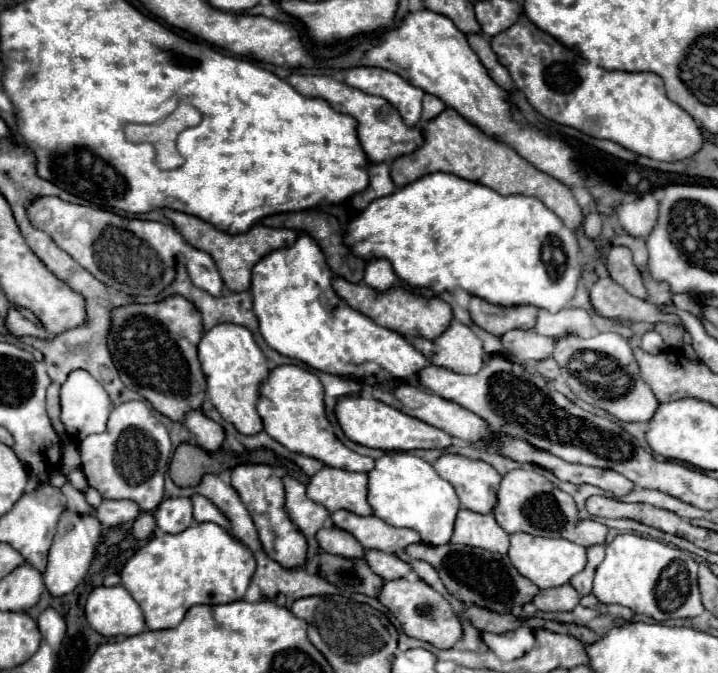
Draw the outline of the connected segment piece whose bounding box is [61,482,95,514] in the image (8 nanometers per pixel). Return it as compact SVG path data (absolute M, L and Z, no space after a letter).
M69 482L61 488L61 492L67 496L67 500L69 500L69 508L71 508L73 512L89 512L89 514L95 514L95 510L87 504L85 496L83 496L79 490L75 490Z

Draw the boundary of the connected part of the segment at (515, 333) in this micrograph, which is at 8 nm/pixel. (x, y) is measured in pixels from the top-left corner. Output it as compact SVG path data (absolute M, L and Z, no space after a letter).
M509 330L501 336L503 348L517 360L543 360L553 352L553 340L537 334L535 330Z

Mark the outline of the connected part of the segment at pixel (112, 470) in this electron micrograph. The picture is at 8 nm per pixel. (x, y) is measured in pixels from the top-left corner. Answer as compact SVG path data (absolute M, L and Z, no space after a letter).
M139 400L115 406L107 430L89 434L79 444L83 458L83 472L91 488L99 490L103 498L133 500L141 512L153 512L163 500L163 478L171 458L171 440L161 420Z

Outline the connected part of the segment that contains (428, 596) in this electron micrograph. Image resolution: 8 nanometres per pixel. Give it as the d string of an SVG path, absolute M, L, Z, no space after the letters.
M401 578L401 580L385 582L377 598L401 622L403 632L407 636L411 636L411 638L425 640L425 642L429 642L429 644L433 644L437 648L453 648L453 644L463 634L459 618L451 610L449 602L419 578Z

